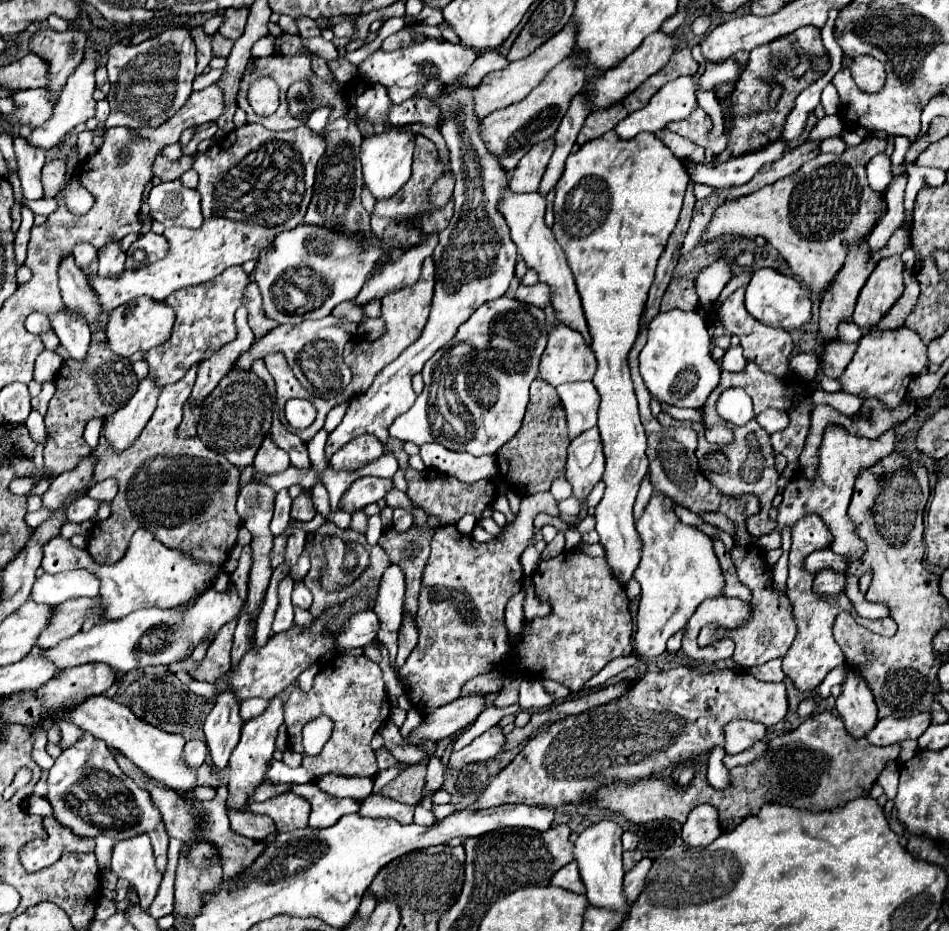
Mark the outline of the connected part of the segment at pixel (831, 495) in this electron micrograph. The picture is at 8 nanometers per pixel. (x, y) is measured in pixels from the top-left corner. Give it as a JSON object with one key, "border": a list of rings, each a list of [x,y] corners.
{"border":[[[830,426],[824,432],[824,442],[820,446],[820,468],[818,468],[818,476],[814,480],[806,480],[802,474],[796,474],[792,478],[792,482],[786,486],[786,490],[782,492],[782,504],[778,506],[778,526],[772,534],[768,536],[760,536],[754,538],[760,546],[764,546],[764,550],[772,550],[781,547],[782,535],[781,531],[786,524],[794,526],[796,520],[804,518],[810,512],[816,512],[828,526],[828,530],[834,536],[834,542],[830,544],[830,550],[836,554],[846,554],[846,556],[856,556],[856,560],[862,560],[864,556],[864,540],[858,538],[854,524],[850,522],[848,516],[848,504],[854,492],[854,482],[860,476],[862,470],[868,470],[872,466],[876,466],[884,456],[888,456],[894,448],[894,430],[884,432],[878,440],[866,440],[866,438],[858,438],[848,434],[844,428],[840,426]]]}

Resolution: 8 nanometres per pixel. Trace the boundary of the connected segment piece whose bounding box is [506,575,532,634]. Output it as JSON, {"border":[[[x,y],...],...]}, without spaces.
{"border":[[[524,575],[522,592],[518,592],[516,596],[512,596],[506,604],[506,628],[508,632],[520,632],[524,628],[524,610],[522,610],[522,600],[525,597],[526,586],[531,581],[532,576]]]}

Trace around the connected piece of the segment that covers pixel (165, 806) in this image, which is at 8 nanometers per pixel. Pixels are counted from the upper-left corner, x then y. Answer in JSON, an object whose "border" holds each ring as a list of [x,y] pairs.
{"border":[[[118,754],[118,766],[140,786],[148,788],[150,790],[150,796],[152,796],[152,802],[156,804],[156,808],[160,810],[162,814],[162,820],[164,820],[164,826],[166,826],[166,832],[168,836],[172,838],[178,838],[182,842],[198,842],[198,840],[206,840],[206,842],[212,842],[214,848],[218,848],[218,856],[220,856],[220,862],[222,862],[222,870],[224,870],[224,880],[230,880],[234,878],[238,872],[242,872],[244,868],[248,868],[264,850],[264,842],[256,842],[256,840],[248,840],[236,832],[232,832],[230,828],[230,822],[228,822],[228,814],[226,814],[226,788],[218,788],[216,790],[216,798],[210,800],[210,802],[198,802],[198,804],[186,804],[184,798],[180,798],[178,794],[174,794],[172,790],[162,790],[158,786],[154,786],[146,774],[136,768],[132,762],[126,760],[126,756]]]}

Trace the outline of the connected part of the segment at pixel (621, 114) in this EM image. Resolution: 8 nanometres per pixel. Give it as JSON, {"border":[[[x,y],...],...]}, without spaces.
{"border":[[[616,104],[616,106],[610,106],[608,110],[600,110],[600,112],[592,112],[588,114],[580,134],[578,134],[578,144],[586,144],[588,140],[594,140],[594,138],[600,138],[603,134],[616,128],[616,124],[620,120],[624,120],[628,116],[628,112],[624,110],[622,104]]]}

